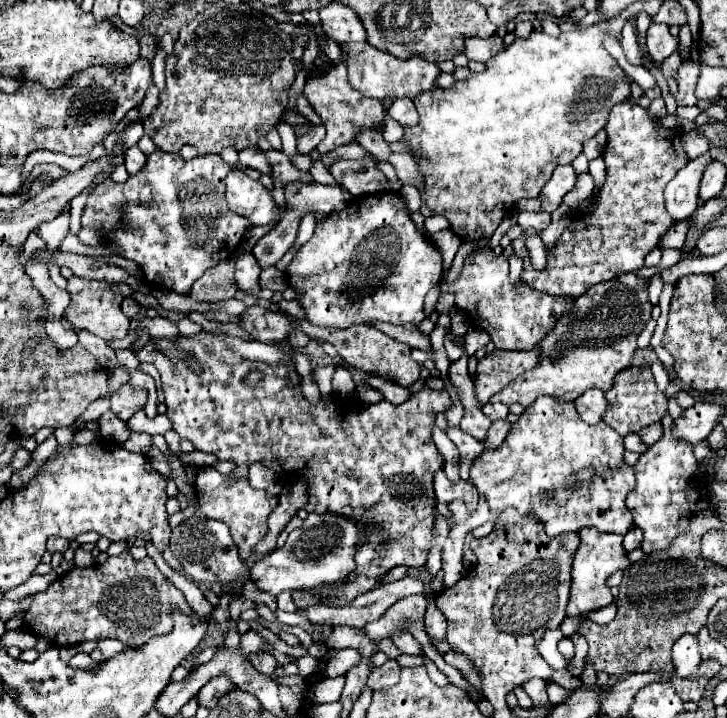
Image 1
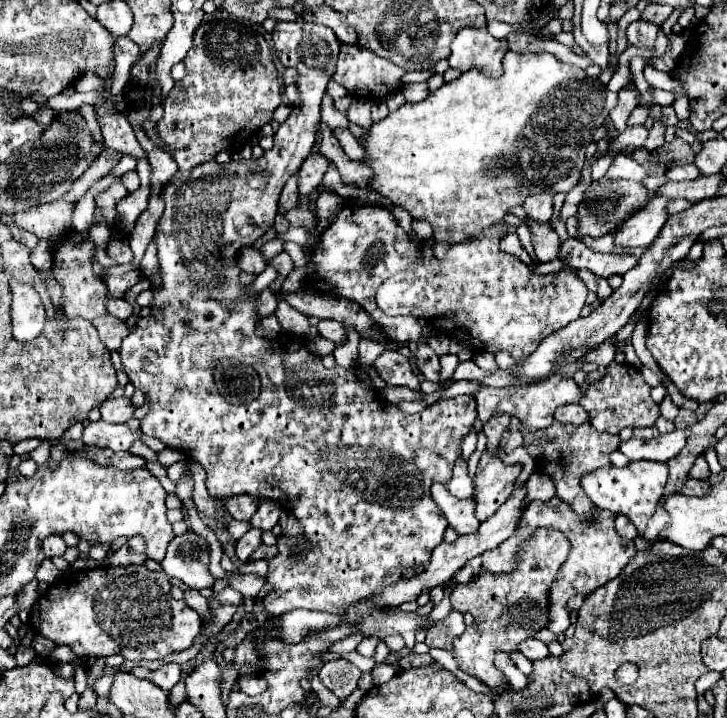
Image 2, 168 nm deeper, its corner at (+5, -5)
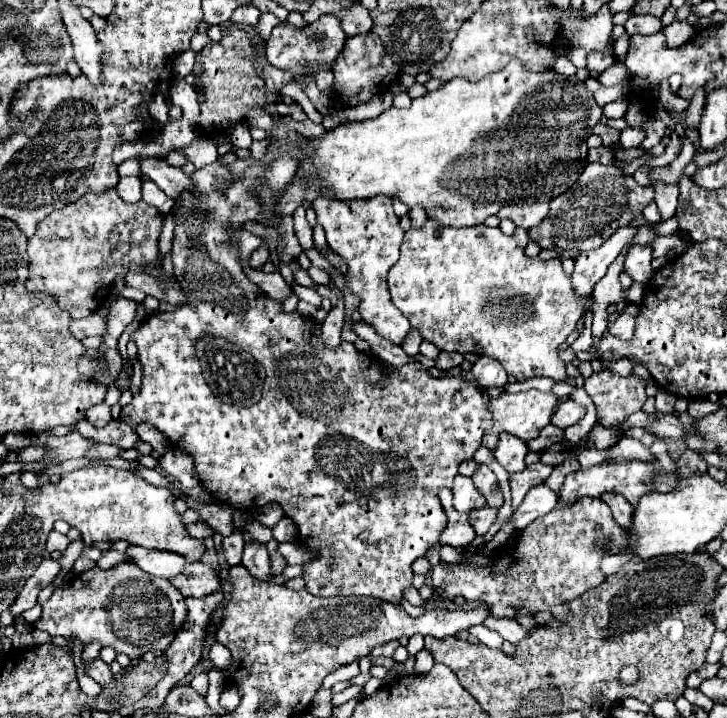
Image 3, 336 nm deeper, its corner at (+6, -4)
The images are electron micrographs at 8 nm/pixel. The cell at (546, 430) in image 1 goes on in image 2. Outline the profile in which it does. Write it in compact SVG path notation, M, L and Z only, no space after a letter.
M554 421L548 429L542 431L528 431L522 427L522 435L524 435L524 447L538 447L542 451L542 457L538 461L542 471L556 483L556 491L558 497L562 501L566 501L578 515L590 519L592 511L594 511L594 503L584 495L584 491L580 489L580 477L584 473L590 473L598 467L606 467L610 465L610 453L618 449L620 445L620 437L618 435L610 435L610 433L598 433L590 423L586 425L562 425L558 421Z

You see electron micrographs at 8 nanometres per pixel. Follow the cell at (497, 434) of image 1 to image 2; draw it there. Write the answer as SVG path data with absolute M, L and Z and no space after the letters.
M484 451L478 473L474 477L474 501L476 501L476 517L478 521L486 521L492 517L498 507L510 497L514 483L522 471L522 465L506 465L496 455Z

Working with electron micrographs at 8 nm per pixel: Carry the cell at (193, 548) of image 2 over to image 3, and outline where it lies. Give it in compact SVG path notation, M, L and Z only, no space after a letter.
M129 546L125 552L127 558L135 564L139 564L145 572L159 576L159 578L173 578L183 572L183 568L189 564L185 556L179 556L175 552L157 552L157 550L145 550L141 546Z

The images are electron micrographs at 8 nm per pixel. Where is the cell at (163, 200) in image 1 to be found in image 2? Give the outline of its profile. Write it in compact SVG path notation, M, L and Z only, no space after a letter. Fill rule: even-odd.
M302 17L296 21L288 21L288 23L276 23L274 31L272 31L272 41L274 41L274 53L278 55L280 63L284 67L292 67L298 71L298 79L296 79L296 89L298 89L298 101L292 105L292 113L290 117L280 125L280 129L276 131L274 137L274 147L270 151L266 151L260 159L240 159L240 161L228 161L228 163L218 163L218 161L206 161L202 165L198 165L196 169L192 169L190 173L180 173L174 177L174 181L170 181L164 187L164 201L166 201L166 209L160 217L160 223L156 227L156 245L158 245L158 259L160 259L160 273L162 273L162 289L154 293L154 301L152 301L152 311L148 317L140 317L136 327L132 329L132 333L122 341L120 347L120 355L122 355L122 367L130 377L130 383L140 389L144 395L148 395L150 399L150 411L148 415L140 421L140 429L144 435L152 435L156 439L160 439L166 447L172 449L182 449L188 457L196 459L206 475L206 487L210 491L210 495L214 499L226 501L230 497L236 495L254 495L258 499L272 499L278 501L280 505L290 505L296 503L296 511L294 517L300 521L302 525L302 537L306 541L310 541L314 547L306 549L306 557L290 557L290 549L294 545L294 539L290 537L278 537L278 555L274 559L270 559L268 563L268 581L274 585L274 591L264 599L264 607L270 615L282 615L286 611L294 611L294 609L308 609L308 611L330 611L336 613L338 609L346 609L358 601L364 601L366 597L374 597L374 593L382 593L382 589L386 585L394 585L394 581L402 579L402 573L406 569L416 569L416 567L426 567L430 563L430 553L434 551L434 547L442 541L444 531L446 531L446 519L442 517L442 513L438 513L438 505L434 505L434 499L430 497L430 487L432 483L448 483L452 477L452 467L456 463L456 459L460 457L462 449L460 443L462 439L470 433L470 429L474 427L476 421L476 401L474 397L452 397L452 399L444 399L444 401L436 401L432 407L426 407L424 411L414 415L402 413L396 405L392 403L384 403L380 399L376 399L376 391L368 385L362 385L358 381L358 369L350 367L334 367L334 369L326 369L320 361L320 355L314 355L308 347L304 345L282 345L278 339L266 339L266 337L258 337L254 333L256 323L260 321L258 313L256 313L256 303L258 303L258 295L256 291L250 291L246 285L240 285L240 269L236 263L236 253L242 247L254 245L256 239L260 239L272 225L274 225L274 217L278 213L278 199L280 193L286 185L286 181L302 167L302 163L306 161L306 157L312 151L314 145L314 135L316 135L316 125L320 121L320 99L326 91L328 81L332 79L334 71L336 71L336 61L338 61L338 53L340 53L340 41L334 35L334 31L326 25L316 25L316 23L308 23ZM220 357L234 357L242 363L252 363L252 367L258 371L260 379L262 379L262 391L258 395L258 399L254 399L250 405L230 405L226 403L226 399L218 393L216 385L214 385L214 377L212 371L216 367L216 363L220 361Z

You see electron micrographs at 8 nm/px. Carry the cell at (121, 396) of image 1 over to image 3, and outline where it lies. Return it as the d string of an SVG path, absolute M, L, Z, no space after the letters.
M97 404L97 406L93 406L89 412L87 412L87 420L93 424L93 426L97 426L97 428L101 428L101 426L105 426L105 424L109 424L113 418L111 418L111 408L107 406L107 404Z

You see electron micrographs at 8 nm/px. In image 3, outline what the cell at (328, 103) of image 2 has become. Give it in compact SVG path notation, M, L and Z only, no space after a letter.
M329 70L329 72L317 72L315 82L317 82L317 88L319 88L321 92L327 92L327 90L333 86L333 72L331 72L331 70Z

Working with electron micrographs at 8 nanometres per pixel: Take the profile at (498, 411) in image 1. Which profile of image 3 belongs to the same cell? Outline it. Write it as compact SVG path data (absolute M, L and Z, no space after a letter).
M503 432L499 436L499 442L493 450L495 460L511 474L511 472L521 472L525 468L525 458L527 454L527 444L523 440L517 440L517 436L509 436L507 432Z

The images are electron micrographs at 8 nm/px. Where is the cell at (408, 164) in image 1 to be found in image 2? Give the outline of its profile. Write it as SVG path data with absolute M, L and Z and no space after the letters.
M342 129L342 133L334 133L334 131L332 131L332 135L340 141L344 153L346 153L350 159L354 159L354 161L362 161L362 159L364 159L364 155L366 155L364 147L358 143L358 139L356 139L348 129Z

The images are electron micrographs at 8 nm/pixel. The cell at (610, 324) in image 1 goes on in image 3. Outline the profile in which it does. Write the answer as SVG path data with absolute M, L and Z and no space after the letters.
M527 390L527 392L507 393L503 392L501 396L489 400L487 408L489 412L493 414L493 426L491 430L485 434L485 440L483 444L493 450L495 444L497 444L497 436L501 432L509 432L521 440L531 440L531 438L537 438L539 432L551 422L551 414L555 410L555 406L559 404L559 398L553 394L553 392L539 392L539 390Z

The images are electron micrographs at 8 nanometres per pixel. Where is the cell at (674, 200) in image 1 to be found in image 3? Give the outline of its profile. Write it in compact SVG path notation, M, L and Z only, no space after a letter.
M623 226L619 228L605 244L599 248L581 252L579 258L575 260L575 270L571 274L573 288L581 296L591 296L593 286L605 276L609 264L623 252L625 246L629 246L637 236L637 226Z

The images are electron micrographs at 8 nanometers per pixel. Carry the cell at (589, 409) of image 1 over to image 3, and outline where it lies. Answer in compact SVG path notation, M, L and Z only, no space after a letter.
M563 400L557 406L557 412L551 416L551 422L557 428L565 430L565 428L573 426L575 422L579 422L583 416L585 416L585 408L583 406L579 406L575 400Z

